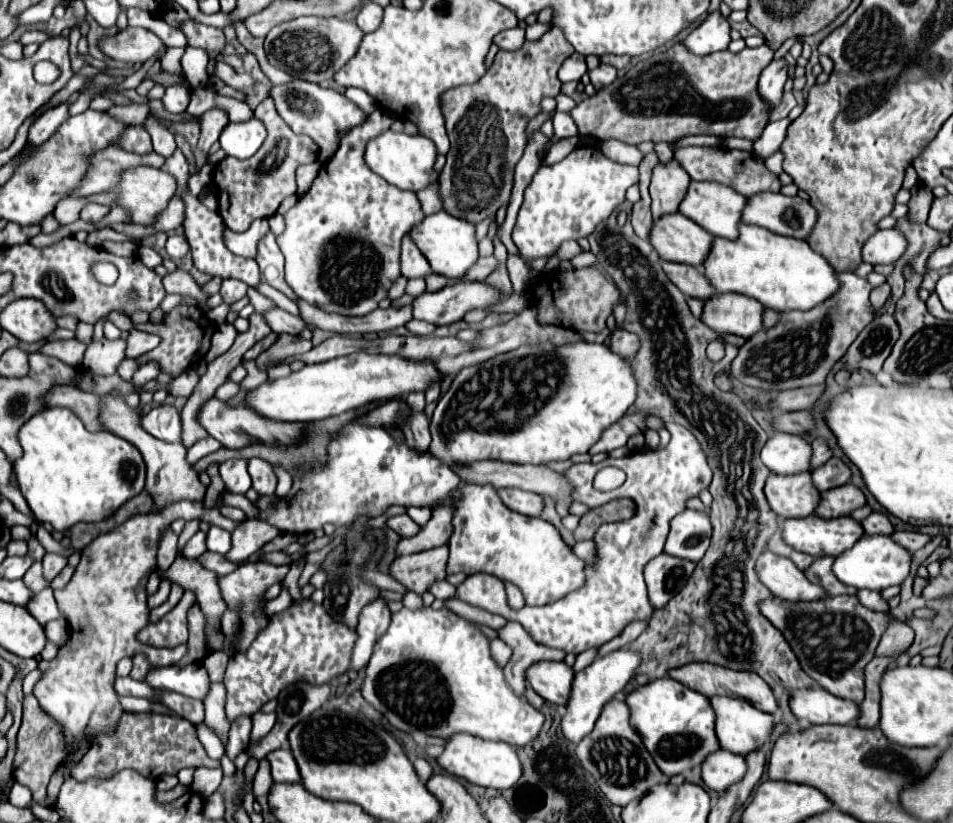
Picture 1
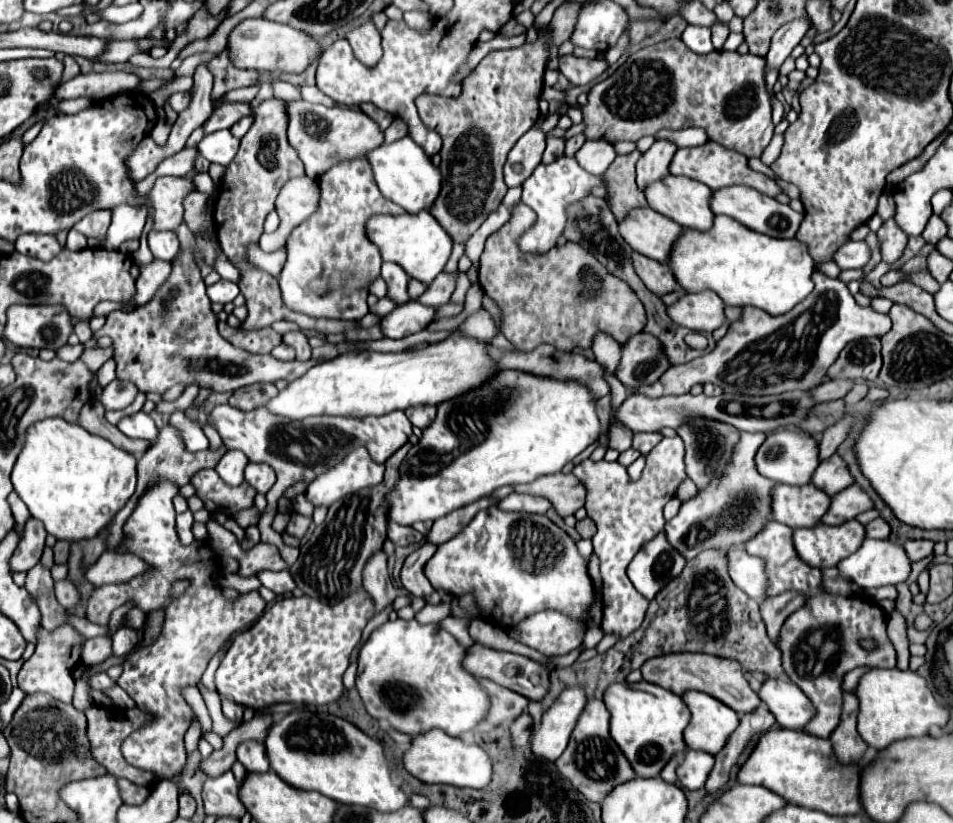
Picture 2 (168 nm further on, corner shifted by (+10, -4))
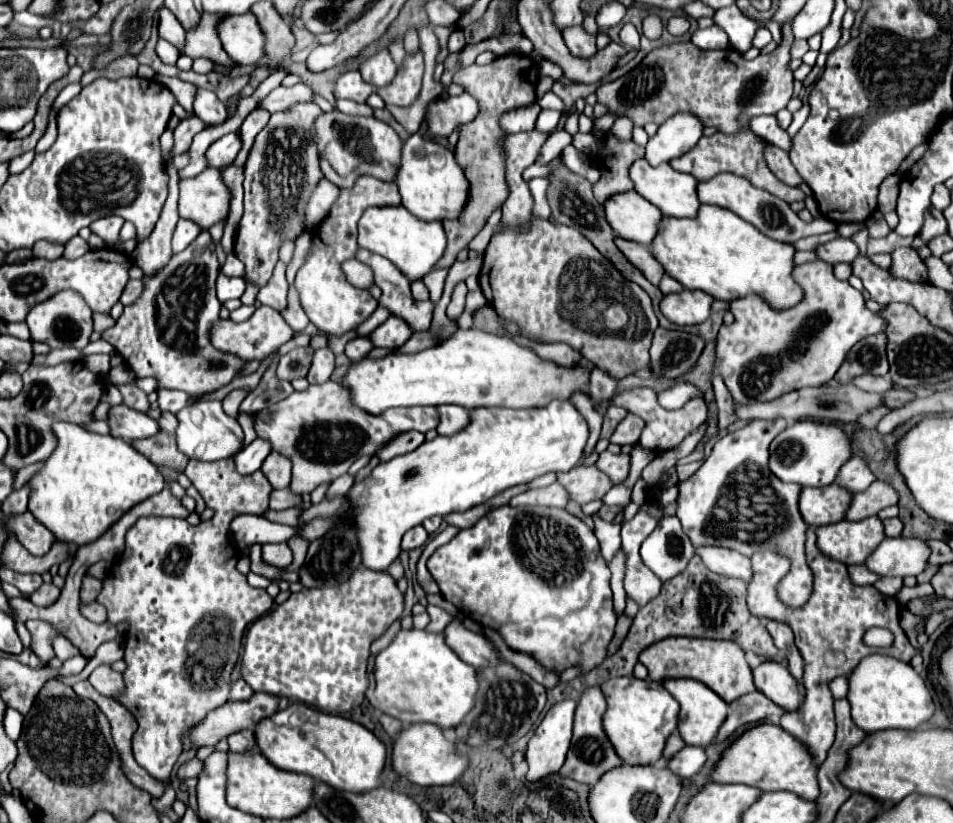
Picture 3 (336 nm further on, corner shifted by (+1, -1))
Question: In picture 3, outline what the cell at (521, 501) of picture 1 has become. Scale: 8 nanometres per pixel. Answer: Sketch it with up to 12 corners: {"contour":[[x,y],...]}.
{"contour":[[553,483],[513,497],[511,505],[565,507],[569,493]]}

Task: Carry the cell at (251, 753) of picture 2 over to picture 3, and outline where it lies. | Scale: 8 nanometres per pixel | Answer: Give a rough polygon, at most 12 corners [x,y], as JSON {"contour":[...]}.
{"contour":[[243,729],[227,737],[229,749],[243,753],[255,749],[253,729]]}

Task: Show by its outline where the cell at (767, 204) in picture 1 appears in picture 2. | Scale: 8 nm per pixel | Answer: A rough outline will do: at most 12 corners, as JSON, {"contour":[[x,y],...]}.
{"contour":[[746,186],[714,192],[714,214],[794,238],[802,214]]}

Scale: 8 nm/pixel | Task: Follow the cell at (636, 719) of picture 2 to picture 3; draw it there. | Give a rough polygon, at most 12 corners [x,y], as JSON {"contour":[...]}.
{"contour":[[653,679],[601,685],[603,731],[627,765],[653,765],[679,703]]}

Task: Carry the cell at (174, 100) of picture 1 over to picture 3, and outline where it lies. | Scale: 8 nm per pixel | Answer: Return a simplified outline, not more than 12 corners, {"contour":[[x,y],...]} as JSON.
{"contour":[[197,91],[193,111],[209,127],[227,119],[213,91]]}

